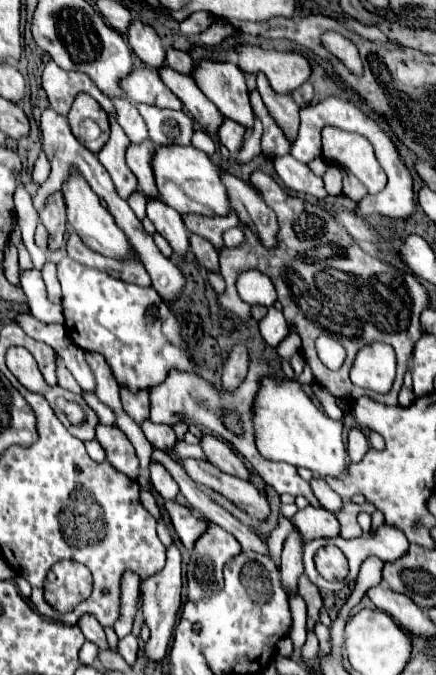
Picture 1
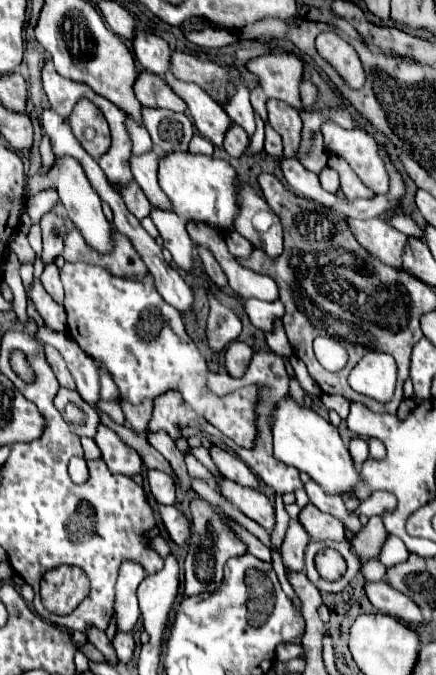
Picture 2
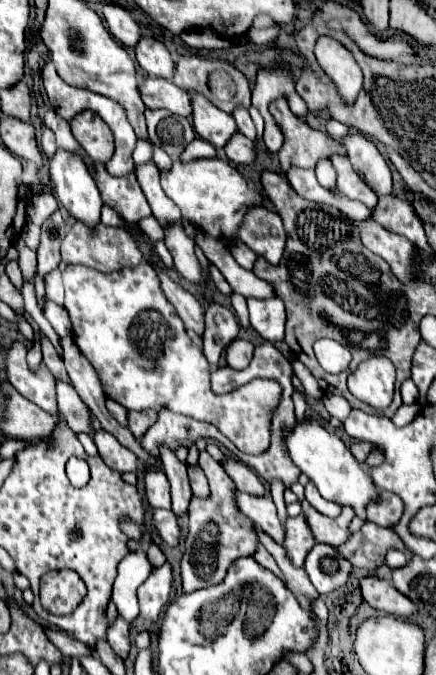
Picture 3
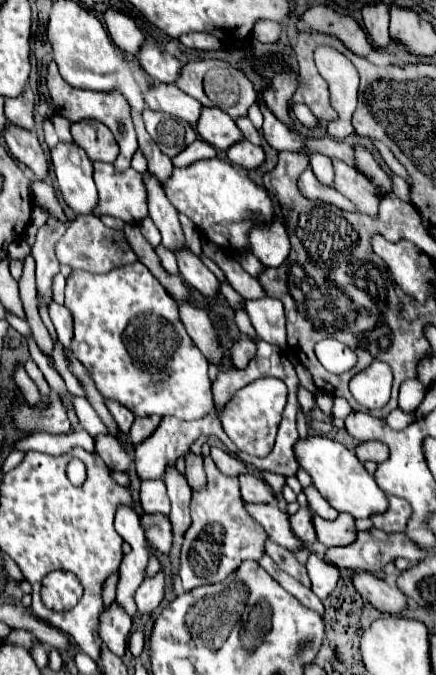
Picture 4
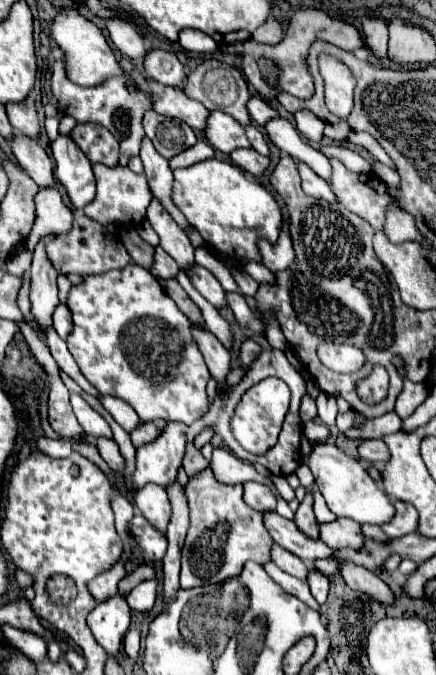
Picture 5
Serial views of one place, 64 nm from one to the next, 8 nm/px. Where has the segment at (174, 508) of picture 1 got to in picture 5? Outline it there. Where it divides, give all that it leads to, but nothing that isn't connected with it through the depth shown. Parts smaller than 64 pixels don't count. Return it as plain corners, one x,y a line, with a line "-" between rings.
134,514
132,522
128,524
132,538
136,538
136,546
140,546
140,558
144,558
144,564
156,564
158,560
162,560
162,556
166,554
166,538
154,530
142,514

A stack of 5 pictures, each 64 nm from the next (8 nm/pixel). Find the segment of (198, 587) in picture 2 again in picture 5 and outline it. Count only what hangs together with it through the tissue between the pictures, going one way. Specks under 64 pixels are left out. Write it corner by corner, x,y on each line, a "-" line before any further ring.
206,468
190,478
184,492
190,508
190,528
182,548
182,588
222,584
228,578
238,576
248,560
258,564
272,562
270,548
274,540
264,528
264,516
244,502
242,484
224,486
216,482
212,470

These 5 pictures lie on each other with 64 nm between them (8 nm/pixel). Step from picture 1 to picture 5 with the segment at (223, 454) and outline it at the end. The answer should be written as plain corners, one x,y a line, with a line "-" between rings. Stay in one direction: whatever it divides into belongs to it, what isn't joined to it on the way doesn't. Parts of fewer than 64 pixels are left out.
246,482
244,484
244,500
250,508
258,512
274,512
276,510
276,494
260,482

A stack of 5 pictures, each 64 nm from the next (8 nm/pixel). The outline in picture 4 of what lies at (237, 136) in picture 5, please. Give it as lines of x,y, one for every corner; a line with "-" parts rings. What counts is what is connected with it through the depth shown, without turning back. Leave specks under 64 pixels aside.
202,108
202,116
196,124
196,130
202,136
202,140
206,140
218,150
228,150
230,146
234,146
236,142
242,142
244,138
236,122
228,118
228,114
216,108

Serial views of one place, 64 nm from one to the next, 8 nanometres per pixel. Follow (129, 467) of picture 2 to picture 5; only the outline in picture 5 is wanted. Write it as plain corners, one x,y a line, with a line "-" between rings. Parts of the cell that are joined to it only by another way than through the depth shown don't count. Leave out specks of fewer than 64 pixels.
98,438
96,440
96,446
100,450
100,456
104,458
104,462
116,472
116,474
122,474
124,472
124,458
118,450
118,444
110,438

